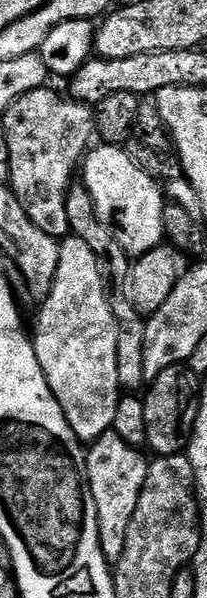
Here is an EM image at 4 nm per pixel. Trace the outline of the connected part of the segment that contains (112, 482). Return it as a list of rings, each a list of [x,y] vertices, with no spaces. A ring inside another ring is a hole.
[[[107,431],[102,433],[102,437],[98,437],[87,448],[84,460],[86,461],[86,473],[88,474],[88,484],[90,485],[90,493],[94,497],[94,509],[98,513],[98,541],[102,545],[102,553],[108,558],[109,564],[114,565],[122,557],[122,549],[126,549],[126,533],[130,530],[130,521],[134,518],[134,509],[138,509],[138,497],[142,497],[142,485],[146,485],[146,473],[150,462],[149,456],[144,456],[145,452],[139,447],[131,447],[126,441],[122,441],[122,437],[118,437],[116,431]]]

